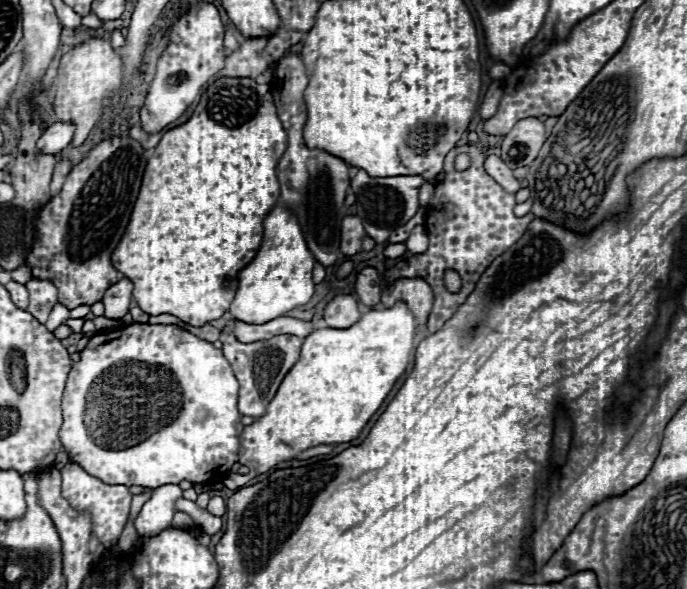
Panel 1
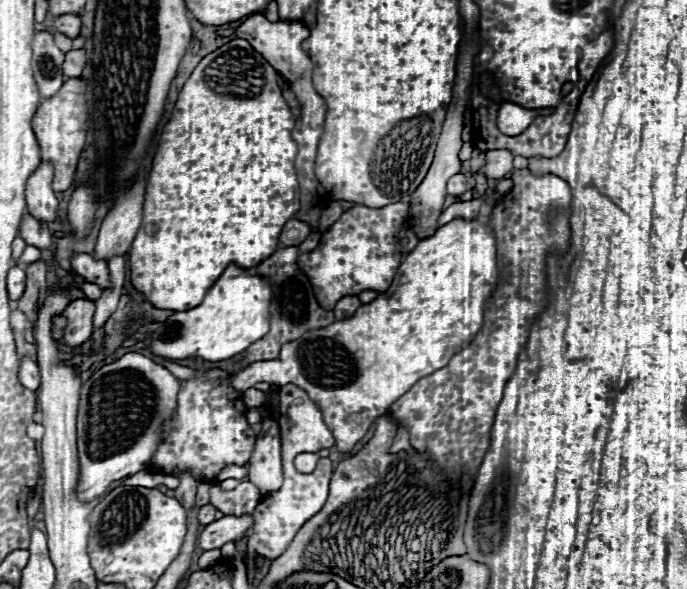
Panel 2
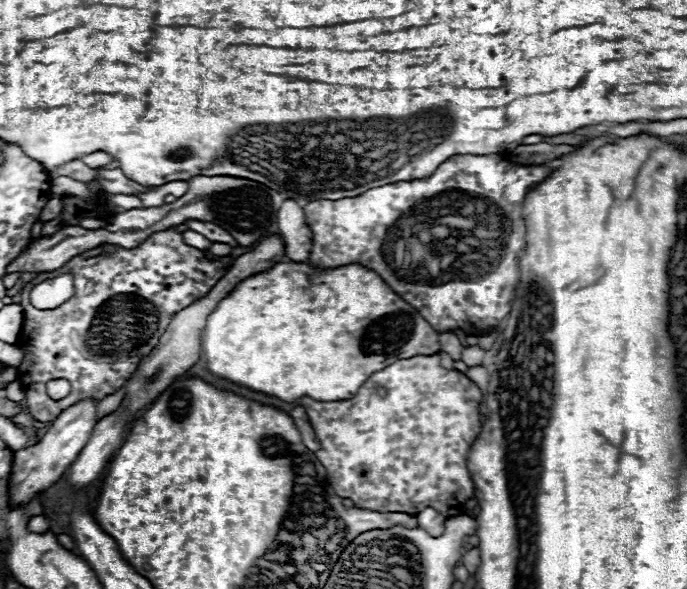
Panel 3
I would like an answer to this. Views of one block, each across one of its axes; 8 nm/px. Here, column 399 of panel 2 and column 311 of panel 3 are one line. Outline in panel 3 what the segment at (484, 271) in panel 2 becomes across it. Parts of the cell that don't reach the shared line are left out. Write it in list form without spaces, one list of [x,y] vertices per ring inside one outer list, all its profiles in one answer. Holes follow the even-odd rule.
[[[280,262],[274,268],[270,268],[268,272],[256,274],[246,278],[242,284],[236,286],[236,290],[224,298],[216,310],[208,316],[208,324],[204,328],[202,334],[202,352],[206,358],[206,368],[224,380],[230,380],[238,386],[250,388],[254,392],[262,392],[266,396],[274,396],[282,402],[298,402],[302,396],[308,396],[312,400],[318,402],[338,402],[338,400],[348,400],[354,398],[358,388],[378,370],[382,370],[384,366],[376,366],[382,364],[386,358],[390,356],[402,356],[402,358],[412,358],[412,356],[432,356],[436,352],[440,352],[440,340],[438,340],[438,332],[418,314],[416,308],[412,308],[408,302],[404,302],[396,292],[392,292],[376,272],[360,266],[360,264],[346,264],[346,266],[338,266],[334,270],[314,270],[310,268],[306,262]]]

